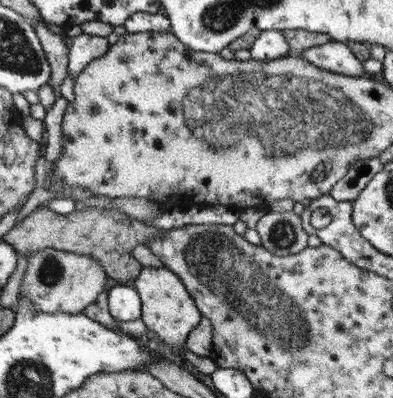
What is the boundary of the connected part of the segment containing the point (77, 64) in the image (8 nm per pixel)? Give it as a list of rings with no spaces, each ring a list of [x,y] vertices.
[[[83,33],[70,39],[67,45],[70,50],[68,70],[74,81],[91,60],[104,56],[110,46],[106,37],[90,36]]]

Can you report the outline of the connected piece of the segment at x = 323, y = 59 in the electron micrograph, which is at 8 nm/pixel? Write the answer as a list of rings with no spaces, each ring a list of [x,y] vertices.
[[[331,41],[300,54],[304,60],[318,68],[324,68],[344,76],[360,77],[364,72],[362,61],[352,55],[346,42]]]

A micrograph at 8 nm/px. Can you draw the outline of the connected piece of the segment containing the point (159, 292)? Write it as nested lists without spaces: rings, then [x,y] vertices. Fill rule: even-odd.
[[[144,267],[135,278],[134,288],[141,298],[141,319],[168,345],[181,348],[190,331],[203,319],[182,279],[168,267]]]

